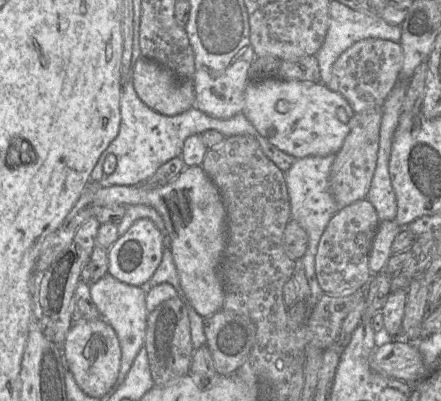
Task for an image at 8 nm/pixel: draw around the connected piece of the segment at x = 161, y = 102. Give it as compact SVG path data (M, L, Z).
M140 57L133 68L134 89L152 110L174 116L194 105L193 81L181 80L166 67Z

